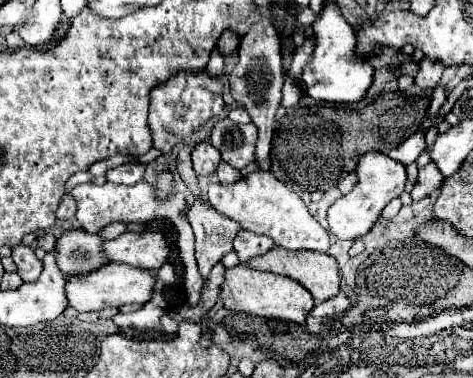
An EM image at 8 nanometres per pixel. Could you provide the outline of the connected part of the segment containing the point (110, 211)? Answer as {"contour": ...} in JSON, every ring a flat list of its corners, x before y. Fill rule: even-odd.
{"contour":[[141,180,133,186,125,186,125,184,113,184,113,182,105,182,103,186,97,184,79,184,73,188,73,198,77,200,77,220,81,224,81,228,89,230,89,232,99,232,101,228,105,228,111,222,151,222,157,218,165,218,170,220,175,225,178,236,177,247,179,249,182,262,185,268,185,283,187,302,190,305,196,305,201,296,201,289,204,285,204,280,198,270,198,265,195,259,195,237,191,225,188,221,188,216,185,214,187,202,185,196,181,192,173,194,171,198,159,200,155,196,155,188,153,184]]}

